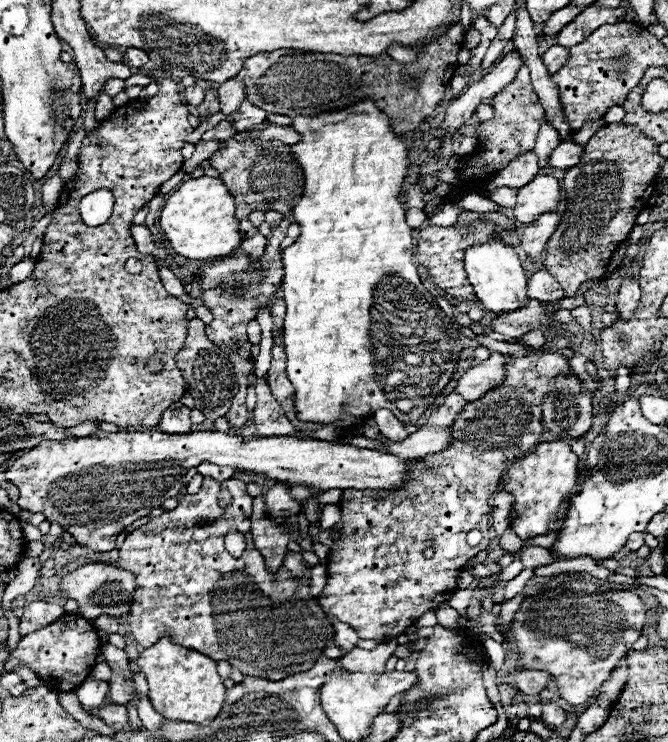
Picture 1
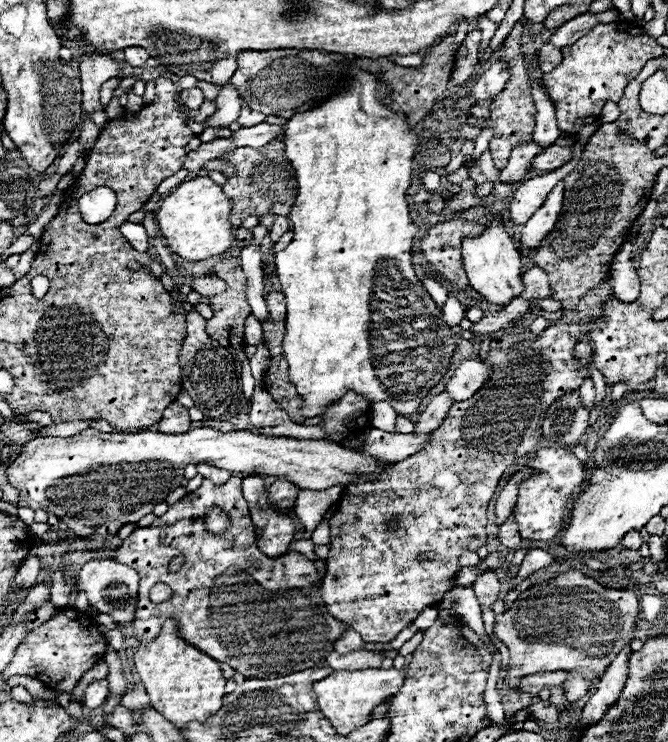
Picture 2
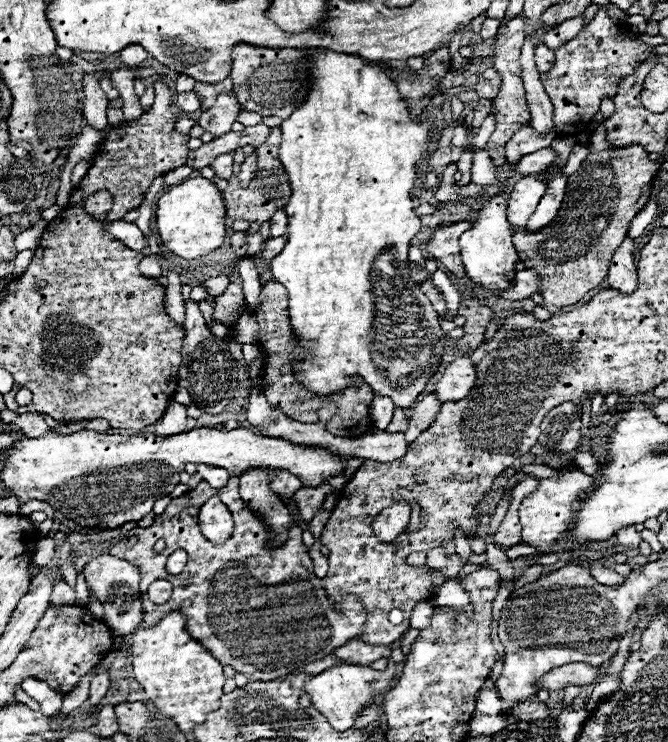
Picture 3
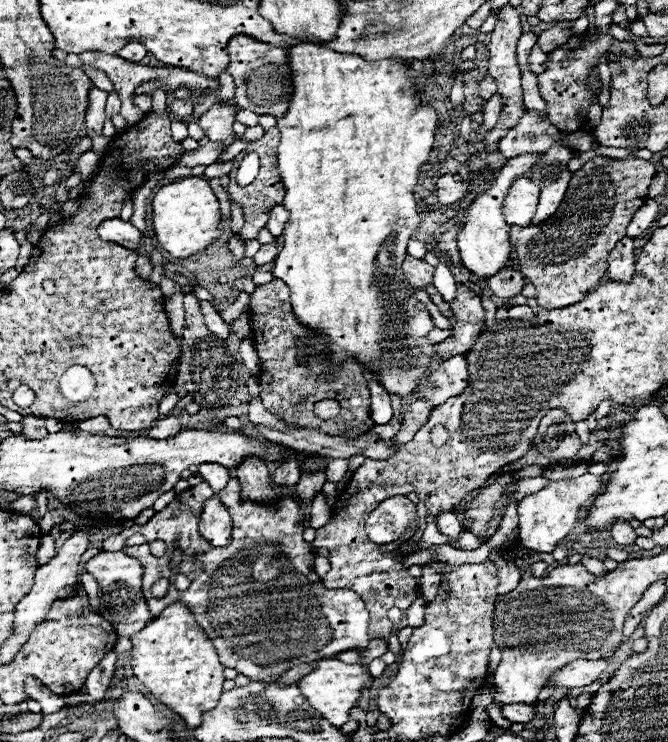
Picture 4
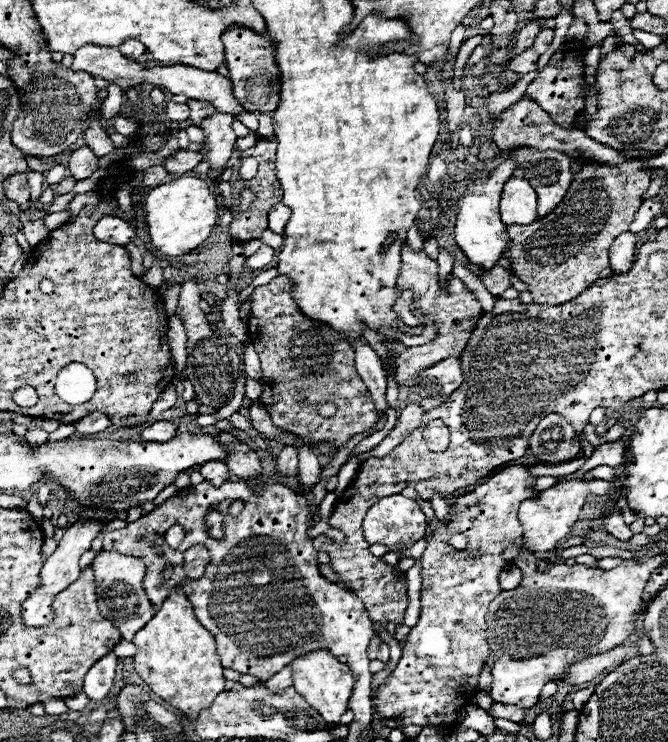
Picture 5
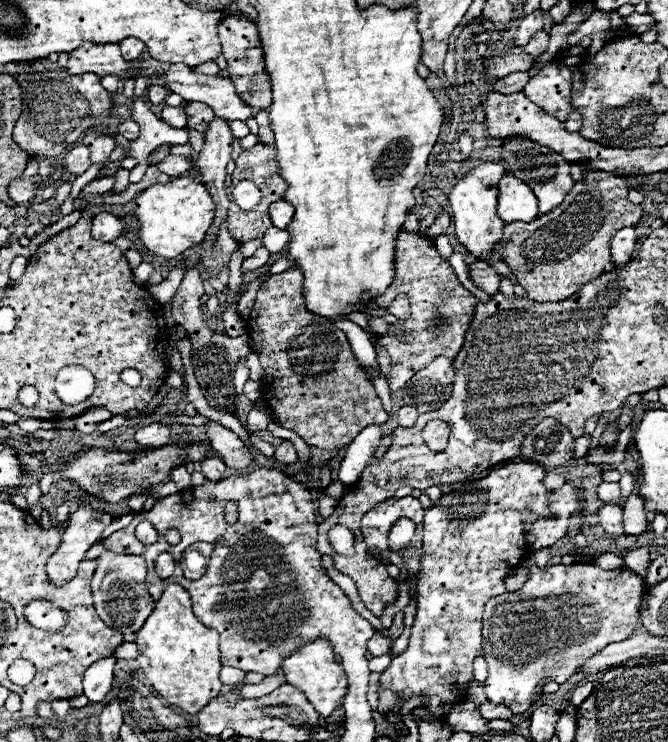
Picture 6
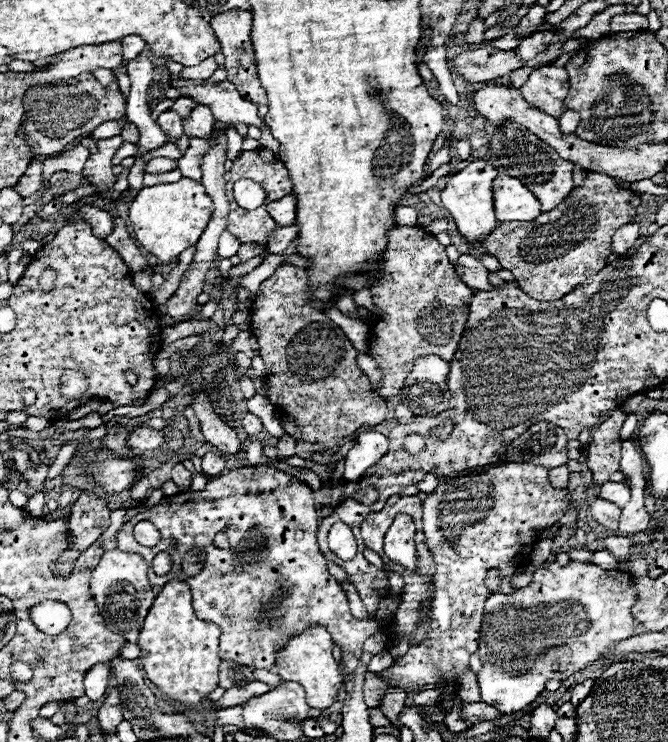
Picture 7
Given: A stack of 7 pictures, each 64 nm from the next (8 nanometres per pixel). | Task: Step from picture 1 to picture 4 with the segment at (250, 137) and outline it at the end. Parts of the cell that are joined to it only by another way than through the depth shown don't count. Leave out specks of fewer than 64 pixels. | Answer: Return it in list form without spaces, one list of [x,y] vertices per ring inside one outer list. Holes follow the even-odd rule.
[[[270,128],[270,130],[264,134],[262,140],[258,140],[256,144],[250,144],[246,150],[242,150],[242,152],[234,158],[234,168],[236,168],[236,166],[240,164],[240,160],[242,160],[248,152],[258,152],[258,156],[260,156],[260,174],[256,176],[256,180],[254,180],[252,184],[240,188],[240,186],[236,184],[236,172],[232,170],[232,172],[228,174],[228,176],[230,176],[228,198],[230,198],[230,202],[234,202],[234,204],[238,204],[238,206],[242,208],[244,226],[242,226],[242,230],[240,230],[238,234],[240,234],[244,240],[250,240],[250,238],[256,238],[256,236],[258,236],[258,232],[260,232],[260,230],[266,226],[266,222],[268,222],[268,212],[270,212],[270,208],[282,204],[282,200],[284,200],[284,196],[286,196],[286,188],[284,188],[282,178],[280,178],[280,172],[278,172],[278,168],[276,168],[276,146],[278,146],[278,140],[280,140],[278,128]]]

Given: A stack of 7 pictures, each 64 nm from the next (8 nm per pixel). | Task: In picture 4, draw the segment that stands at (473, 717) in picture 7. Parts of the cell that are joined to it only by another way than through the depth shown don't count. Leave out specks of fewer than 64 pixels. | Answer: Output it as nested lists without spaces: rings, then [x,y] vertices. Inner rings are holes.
[[[516,704],[516,706],[502,706],[502,714],[504,718],[508,718],[510,722],[530,722],[536,716],[536,708],[534,706],[526,706],[526,704]]]

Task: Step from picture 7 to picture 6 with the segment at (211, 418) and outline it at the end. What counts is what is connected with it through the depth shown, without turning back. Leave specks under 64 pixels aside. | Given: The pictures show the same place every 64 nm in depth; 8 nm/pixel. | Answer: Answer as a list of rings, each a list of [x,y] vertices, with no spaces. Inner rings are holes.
[[[208,422],[206,430],[208,430],[206,436],[208,436],[210,446],[216,450],[216,454],[224,460],[228,468],[234,468],[238,472],[246,472],[252,468],[254,464],[252,452],[244,446],[244,442],[232,430],[216,422]]]

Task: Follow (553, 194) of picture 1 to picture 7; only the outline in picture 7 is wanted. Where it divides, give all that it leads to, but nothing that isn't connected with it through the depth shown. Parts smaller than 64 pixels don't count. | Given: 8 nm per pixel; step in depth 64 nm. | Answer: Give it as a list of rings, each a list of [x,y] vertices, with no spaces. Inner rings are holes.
[[[504,174],[494,182],[494,210],[500,222],[532,222],[542,214],[536,196],[518,178]]]

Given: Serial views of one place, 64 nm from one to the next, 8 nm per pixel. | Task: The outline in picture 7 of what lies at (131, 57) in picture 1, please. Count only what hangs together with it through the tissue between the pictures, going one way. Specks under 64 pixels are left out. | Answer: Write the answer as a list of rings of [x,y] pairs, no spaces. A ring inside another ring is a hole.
[[[126,36],[126,38],[122,38],[122,54],[124,54],[124,60],[136,58],[144,50],[146,50],[146,42],[140,36]]]

